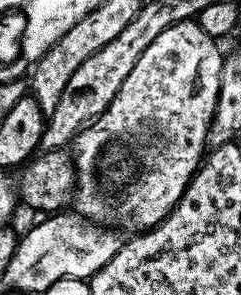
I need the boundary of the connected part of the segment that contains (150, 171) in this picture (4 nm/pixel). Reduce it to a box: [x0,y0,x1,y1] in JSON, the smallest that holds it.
[73,21,225,233]

